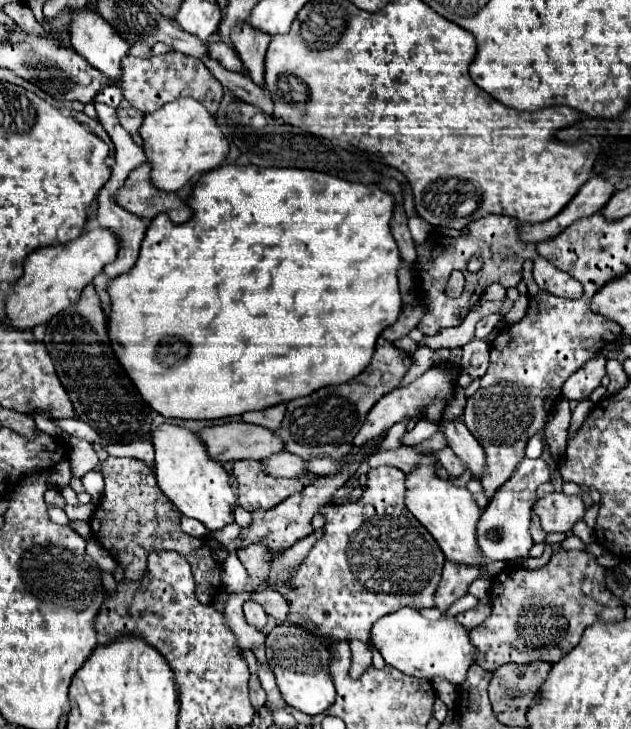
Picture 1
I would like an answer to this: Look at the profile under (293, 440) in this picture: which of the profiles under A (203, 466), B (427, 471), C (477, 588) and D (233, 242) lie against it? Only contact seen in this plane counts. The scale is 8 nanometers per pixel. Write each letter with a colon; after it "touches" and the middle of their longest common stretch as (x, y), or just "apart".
A: apart
B: apart
C: apart
D: touches (341, 382)

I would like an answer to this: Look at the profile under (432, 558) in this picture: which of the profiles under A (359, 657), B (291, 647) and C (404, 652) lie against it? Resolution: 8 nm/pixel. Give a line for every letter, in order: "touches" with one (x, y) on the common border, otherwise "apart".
A: touches (359, 640)
B: touches (319, 635)
C: touches (388, 614)

